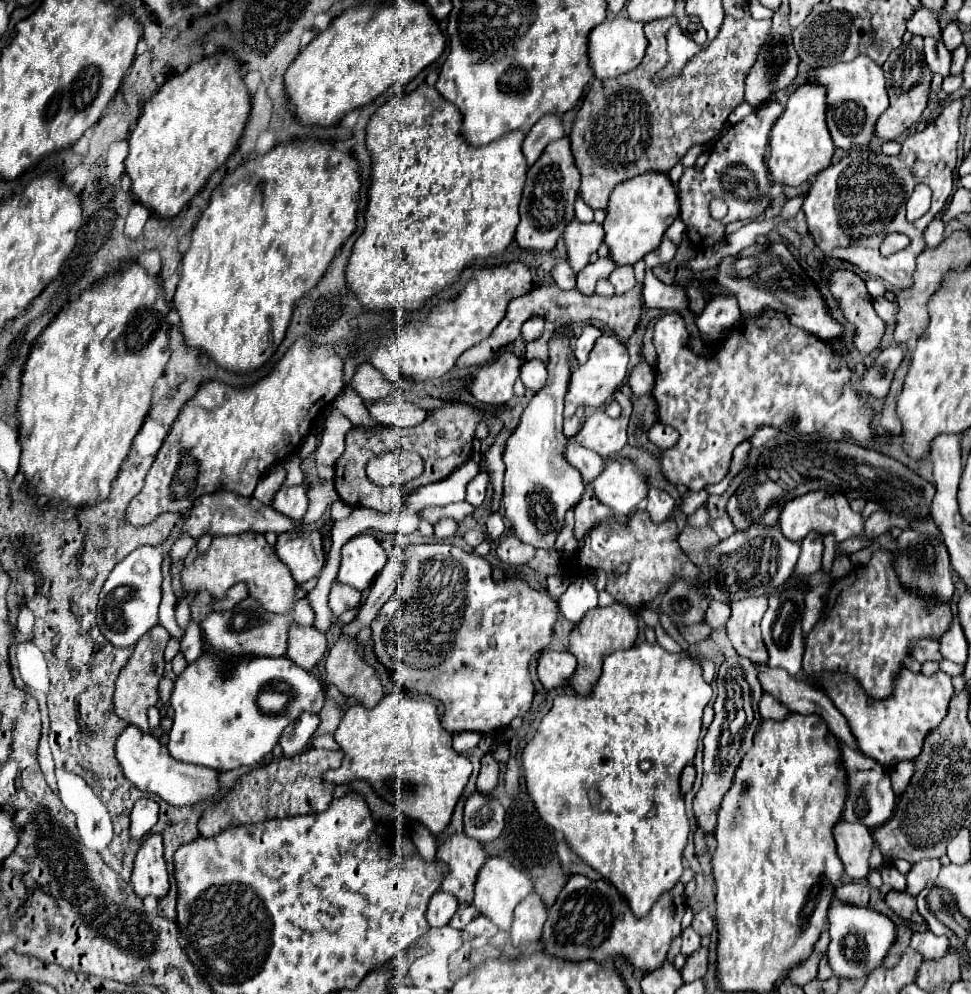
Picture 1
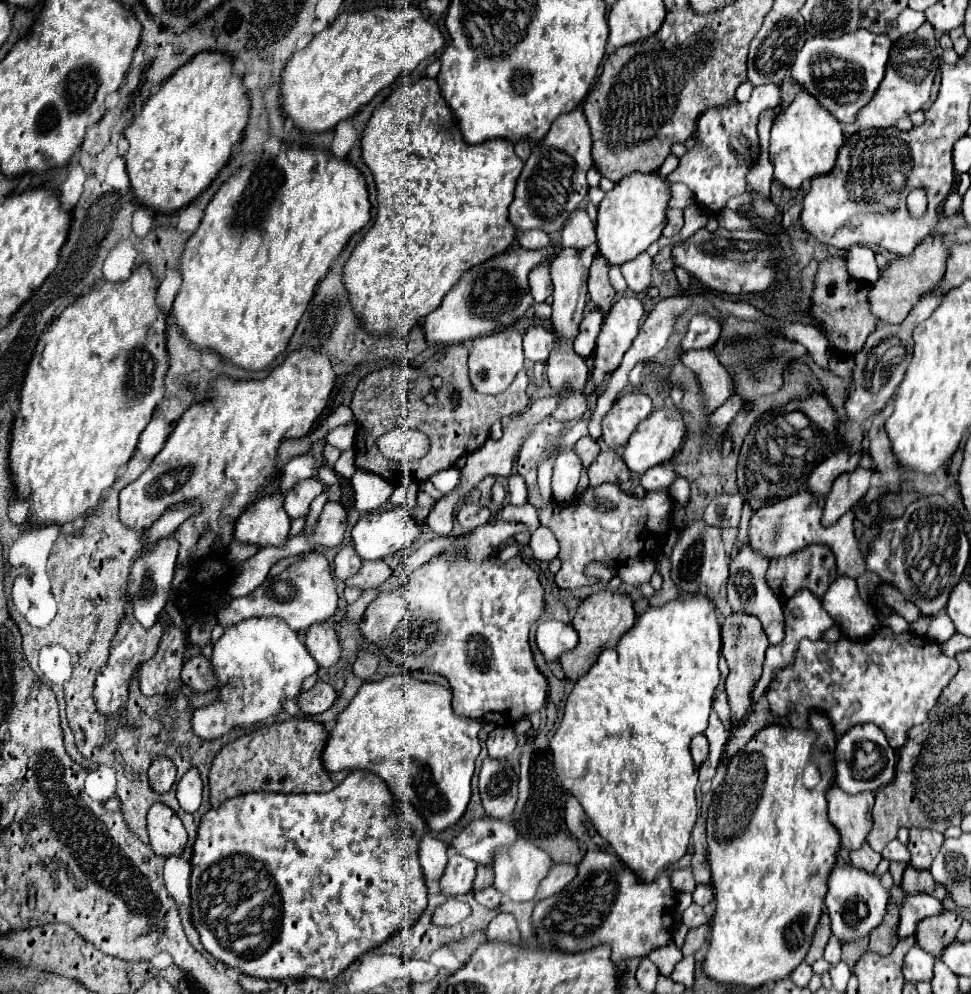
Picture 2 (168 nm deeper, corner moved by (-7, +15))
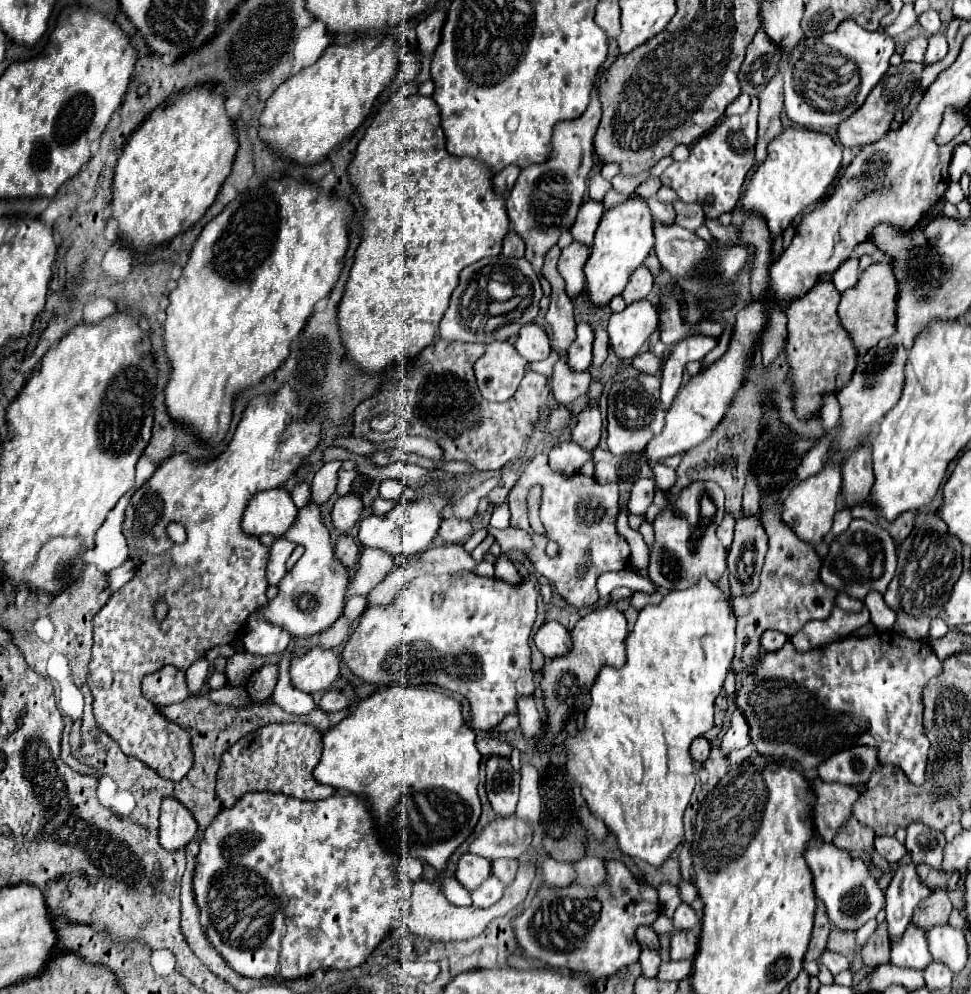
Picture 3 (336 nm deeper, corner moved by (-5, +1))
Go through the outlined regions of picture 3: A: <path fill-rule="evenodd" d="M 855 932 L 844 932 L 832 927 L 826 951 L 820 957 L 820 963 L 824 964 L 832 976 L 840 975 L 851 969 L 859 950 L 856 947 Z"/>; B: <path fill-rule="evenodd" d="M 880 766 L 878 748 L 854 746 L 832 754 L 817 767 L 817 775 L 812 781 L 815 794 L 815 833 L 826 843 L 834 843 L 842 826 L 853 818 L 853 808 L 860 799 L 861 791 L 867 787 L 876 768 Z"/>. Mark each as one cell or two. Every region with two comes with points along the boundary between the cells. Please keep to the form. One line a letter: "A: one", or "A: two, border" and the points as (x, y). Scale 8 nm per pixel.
A: two, border (826, 949), (840, 953), (850, 964)
B: two, border (816, 776), (824, 781), (834, 784), (851, 785), (861, 790)

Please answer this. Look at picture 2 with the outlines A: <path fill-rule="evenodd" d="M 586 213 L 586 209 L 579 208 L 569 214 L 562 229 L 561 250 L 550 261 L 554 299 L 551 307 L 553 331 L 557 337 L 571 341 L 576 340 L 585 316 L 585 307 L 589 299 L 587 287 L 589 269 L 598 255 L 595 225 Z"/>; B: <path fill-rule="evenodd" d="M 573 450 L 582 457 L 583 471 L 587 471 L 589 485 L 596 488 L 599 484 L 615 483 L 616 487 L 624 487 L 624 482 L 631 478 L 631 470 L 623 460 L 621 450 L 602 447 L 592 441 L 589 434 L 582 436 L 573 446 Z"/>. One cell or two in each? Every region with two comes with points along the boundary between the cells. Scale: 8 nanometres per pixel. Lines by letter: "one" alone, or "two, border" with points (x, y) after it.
A: two, border (596, 243), (580, 248), (561, 248)
B: two, border (602, 447), (589, 463), (587, 471)

